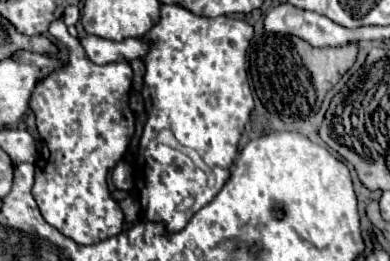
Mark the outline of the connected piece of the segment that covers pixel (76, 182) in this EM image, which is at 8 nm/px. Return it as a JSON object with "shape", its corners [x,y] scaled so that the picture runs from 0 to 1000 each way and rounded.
{"shape":[[[138,77],[138,84],[128,92],[128,130],[133,130],[149,161],[159,161],[159,169],[164,169],[164,192],[174,199],[174,215],[179,215],[179,222],[174,222],[169,253],[159,253],[159,261],[149,261],[149,268],[138,268],[123,299],[113,299],[108,314],[97,314],[97,322],[92,322],[92,337],[87,337],[87,352],[82,352],[77,414],[82,414],[82,429],[92,437],[92,483],[97,483],[103,552],[108,552],[103,605],[97,605],[97,621],[92,621],[92,697],[87,697],[87,713],[82,713],[82,751],[87,751],[92,782],[97,782],[97,797],[103,797],[108,828],[113,828],[113,843],[118,843],[128,866],[138,866],[154,897],[164,897],[164,904],[185,912],[185,920],[190,920],[190,927],[200,927],[200,935],[251,935],[251,927],[262,927],[262,920],[272,920],[272,912],[282,912],[282,904],[308,897],[308,881],[313,881],[313,851],[318,851],[318,820],[313,820],[308,789],[303,789],[303,782],[297,782],[297,766],[282,751],[282,728],[277,728],[277,697],[272,697],[272,682],[277,682],[282,644],[292,644],[292,636],[313,613],[313,598],[323,590],[323,567],[328,567],[328,552],[333,552],[333,529],[338,529],[338,513],[344,513],[344,429],[338,429],[338,414],[333,414],[338,268],[333,268],[333,245],[328,245],[328,238],[282,238],[282,245],[262,245],[262,253],[251,253],[251,245],[231,238],[231,230],[226,230],[226,215],[221,215],[221,199],[215,199],[215,192],[210,192],[210,176],[200,169],[200,146],[190,146],[190,138],[179,138],[179,130],[174,130],[169,92],[164,92],[159,77]]]}

